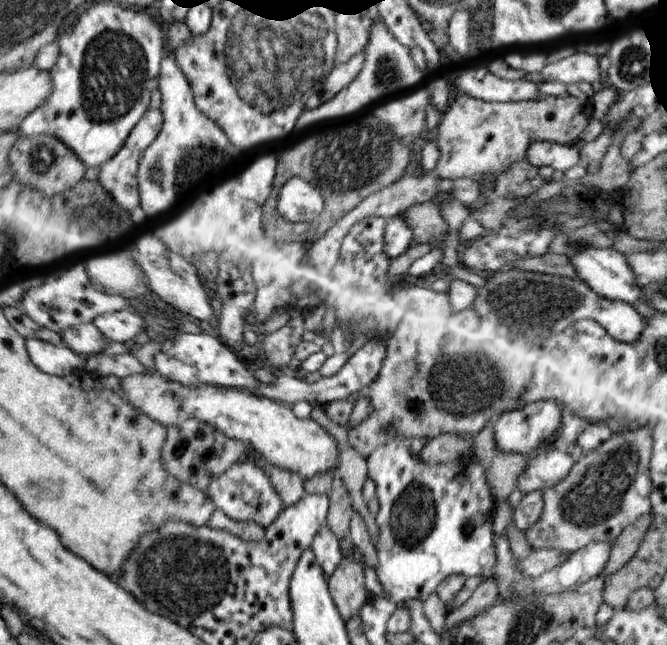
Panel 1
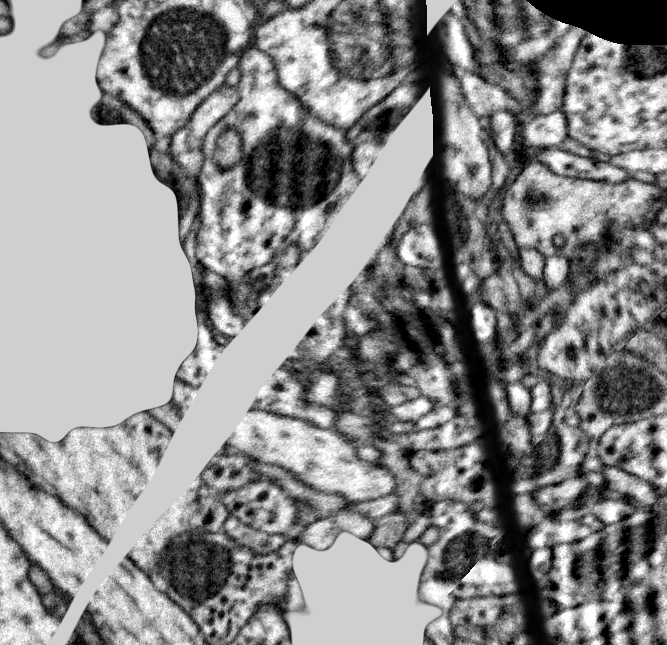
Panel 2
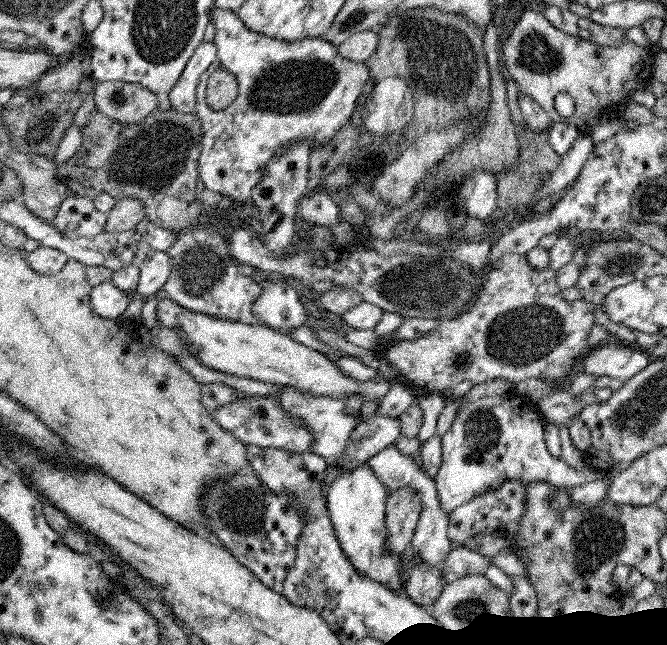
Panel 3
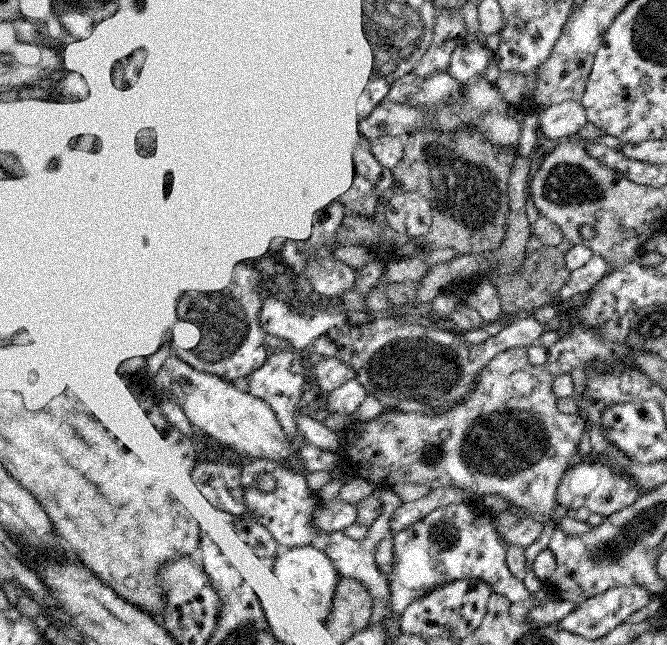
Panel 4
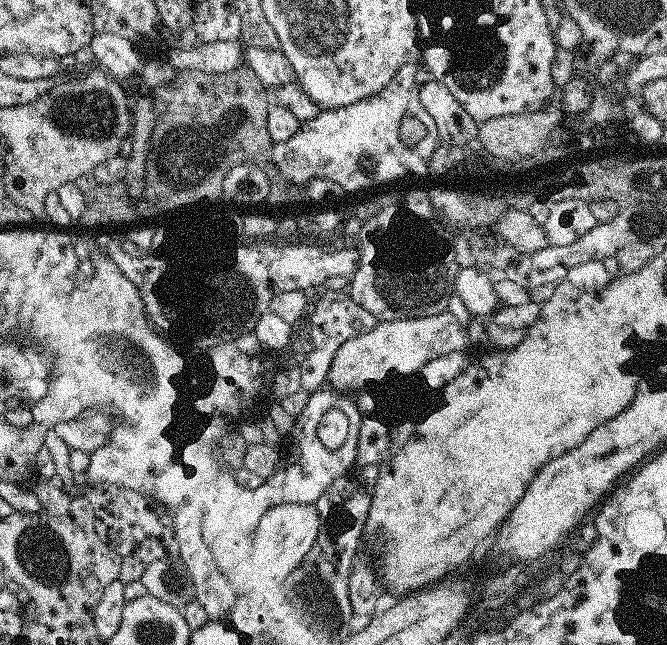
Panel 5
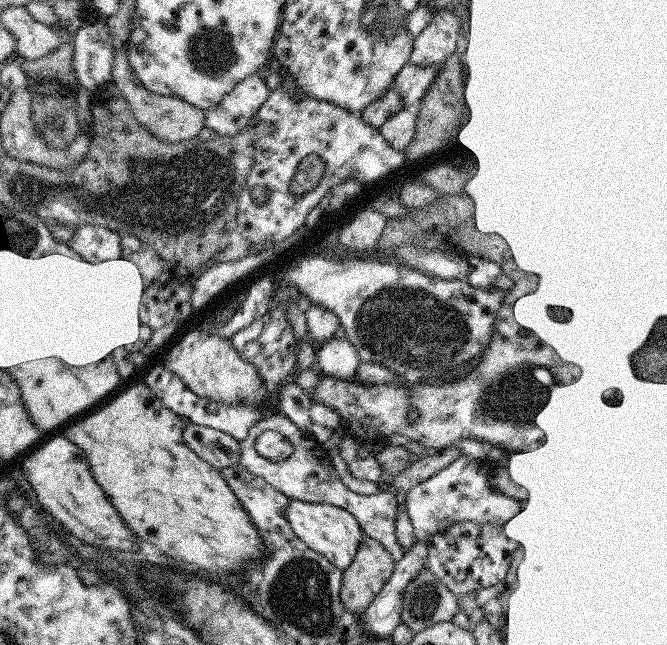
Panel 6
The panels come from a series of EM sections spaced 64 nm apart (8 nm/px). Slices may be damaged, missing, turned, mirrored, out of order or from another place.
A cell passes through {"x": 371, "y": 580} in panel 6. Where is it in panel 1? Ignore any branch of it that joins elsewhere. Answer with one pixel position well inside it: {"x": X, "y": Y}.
{"x": 348, "y": 588}

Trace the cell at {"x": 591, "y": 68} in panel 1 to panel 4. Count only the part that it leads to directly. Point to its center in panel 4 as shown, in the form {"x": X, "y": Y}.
{"x": 661, "y": 151}

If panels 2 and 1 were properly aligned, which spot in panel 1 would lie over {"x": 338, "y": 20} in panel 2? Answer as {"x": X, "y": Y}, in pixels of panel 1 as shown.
{"x": 235, "y": 41}

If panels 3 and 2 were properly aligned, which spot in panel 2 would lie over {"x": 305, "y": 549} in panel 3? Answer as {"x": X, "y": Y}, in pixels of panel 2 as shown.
{"x": 251, "y": 616}

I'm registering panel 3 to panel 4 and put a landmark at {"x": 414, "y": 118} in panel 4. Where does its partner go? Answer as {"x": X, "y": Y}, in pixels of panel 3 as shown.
{"x": 384, "y": 0}

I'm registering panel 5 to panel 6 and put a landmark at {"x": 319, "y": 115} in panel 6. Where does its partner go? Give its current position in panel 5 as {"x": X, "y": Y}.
{"x": 366, "y": 113}

